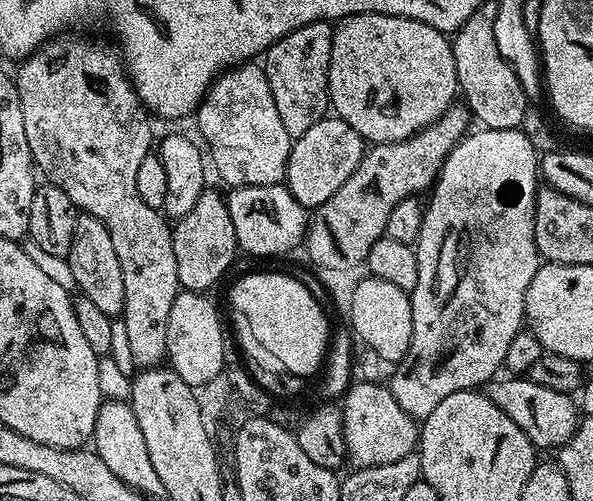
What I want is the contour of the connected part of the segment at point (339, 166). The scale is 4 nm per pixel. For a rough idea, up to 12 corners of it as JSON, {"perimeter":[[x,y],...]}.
{"perimeter":[[335,114],[292,141],[284,175],[321,208],[354,174],[366,142]]}

